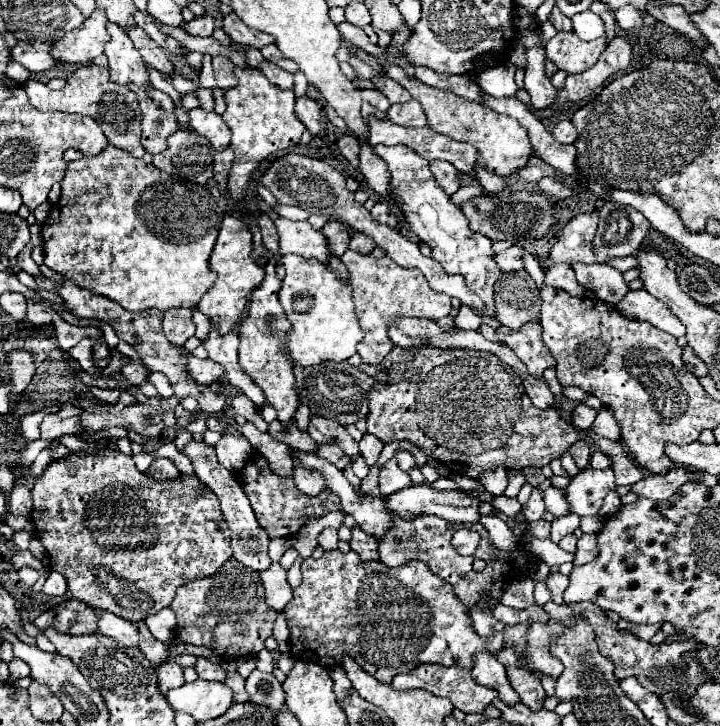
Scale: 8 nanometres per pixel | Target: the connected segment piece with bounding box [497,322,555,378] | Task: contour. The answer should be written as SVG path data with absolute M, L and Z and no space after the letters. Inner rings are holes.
M529 322L515 332L503 326L497 330L497 334L501 342L507 344L519 356L519 360L527 366L531 376L543 378L543 372L555 366L555 358L541 340L541 324Z

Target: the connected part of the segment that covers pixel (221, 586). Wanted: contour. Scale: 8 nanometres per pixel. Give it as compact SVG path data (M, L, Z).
M233 558L227 560L213 576L183 584L169 608L177 616L173 642L211 648L225 660L237 660L261 652L277 618L277 612L265 604L265 588L259 572Z

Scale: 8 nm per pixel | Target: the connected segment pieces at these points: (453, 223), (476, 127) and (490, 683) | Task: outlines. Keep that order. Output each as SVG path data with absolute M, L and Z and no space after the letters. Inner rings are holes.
M375 146L375 154L383 158L391 172L391 190L401 200L401 210L405 214L405 220L411 224L413 232L431 246L431 258L435 258L445 272L449 274L461 274L467 282L467 286L479 294L485 308L473 312L477 316L495 316L495 302L493 302L493 286L503 274L501 268L495 264L495 252L491 250L493 242L477 232L471 232L467 218L463 212L451 202L451 198L435 184L435 178L429 170L429 160L421 158L413 148L407 146Z
M379 62L387 76L397 80L399 84L403 84L403 88L415 98L421 102L425 114L427 114L427 120L429 120L429 126L439 132L439 134L447 134L459 142L467 142L467 144L473 144L477 150L479 150L479 164L485 166L489 172L493 174L499 174L499 176L507 176L511 172L515 172L517 168L523 168L527 164L527 160L531 158L533 154L533 146L529 142L529 136L527 132L523 132L523 126L515 120L515 118L509 118L509 116L503 116L503 114L497 114L493 112L491 108L483 106L483 104L477 104L477 102L469 102L453 92L447 92L447 90L439 90L439 88L431 88L423 82L417 82L413 78L407 78L403 68L395 66L395 64L389 64L389 62Z
M481 652L475 656L475 664L471 674L475 680L487 688L495 688L501 694L501 702L505 704L517 704L519 694L511 688L507 676L505 676L505 666L499 664L489 652Z

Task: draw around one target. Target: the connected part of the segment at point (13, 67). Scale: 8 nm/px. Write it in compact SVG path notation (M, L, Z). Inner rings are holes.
M11 62L5 74L7 74L9 78L13 78L13 80L21 82L21 84L23 84L23 82L27 82L27 80L31 78L31 72L29 72L29 70L25 70L25 68L23 68L23 64L19 64L19 62Z

